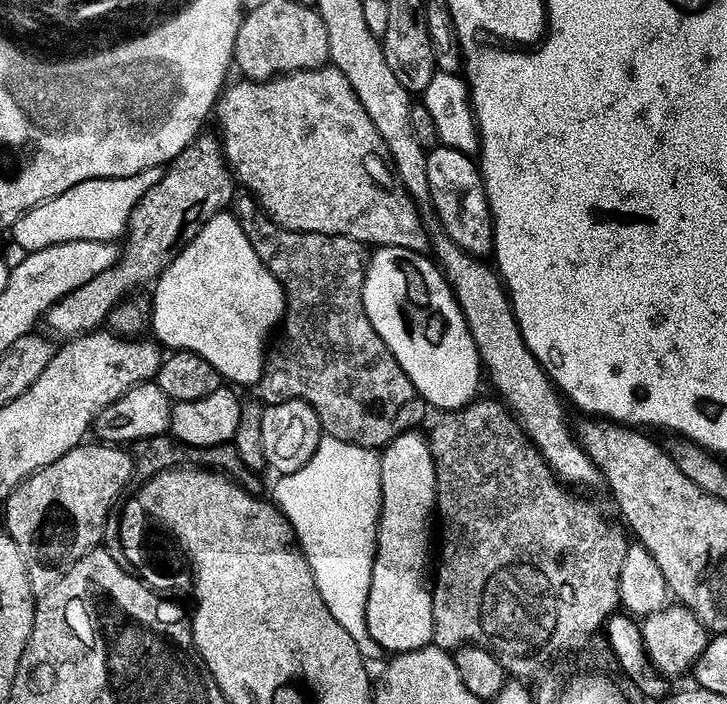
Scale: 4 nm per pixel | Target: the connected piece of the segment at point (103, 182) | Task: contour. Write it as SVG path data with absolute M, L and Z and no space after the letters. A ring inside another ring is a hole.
M164 168L142 170L126 178L98 178L88 182L78 182L62 194L43 200L22 213L10 226L12 240L20 250L35 250L51 244L74 242L75 240L110 240L125 235L130 210L164 176ZM120 236L120 237L116 237Z

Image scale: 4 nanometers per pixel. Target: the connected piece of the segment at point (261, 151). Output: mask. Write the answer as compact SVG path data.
M325 66L273 76L270 80L237 81L221 91L214 105L214 117L220 123L218 139L233 177L248 187L245 189L256 197L275 224L295 232L354 238L365 246L377 244L381 249L398 246L421 254L429 251L430 237L420 211L396 176L382 134L370 122L370 114L358 102L354 86L346 82L342 70Z

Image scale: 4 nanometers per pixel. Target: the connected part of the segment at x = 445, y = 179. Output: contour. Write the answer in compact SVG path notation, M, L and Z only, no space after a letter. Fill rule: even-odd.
M437 146L426 158L426 182L430 182L432 210L446 235L470 255L487 257L492 252L492 215L477 161L467 152Z

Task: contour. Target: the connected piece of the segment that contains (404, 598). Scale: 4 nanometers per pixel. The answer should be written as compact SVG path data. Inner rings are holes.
M419 431L404 432L401 436L396 436L379 453L380 458L380 481L382 482L382 502L380 503L380 525L376 527L376 557L370 578L366 581L368 597L366 598L365 618L366 626L370 632L370 638L378 642L378 646L385 653L395 654L404 651L418 650L419 647L426 647L432 644L432 627L434 618L432 617L432 590L430 587L430 560L428 564L428 543L434 540L434 513L436 510L436 471L432 461L432 451L428 449L427 439L423 435L419 436Z

